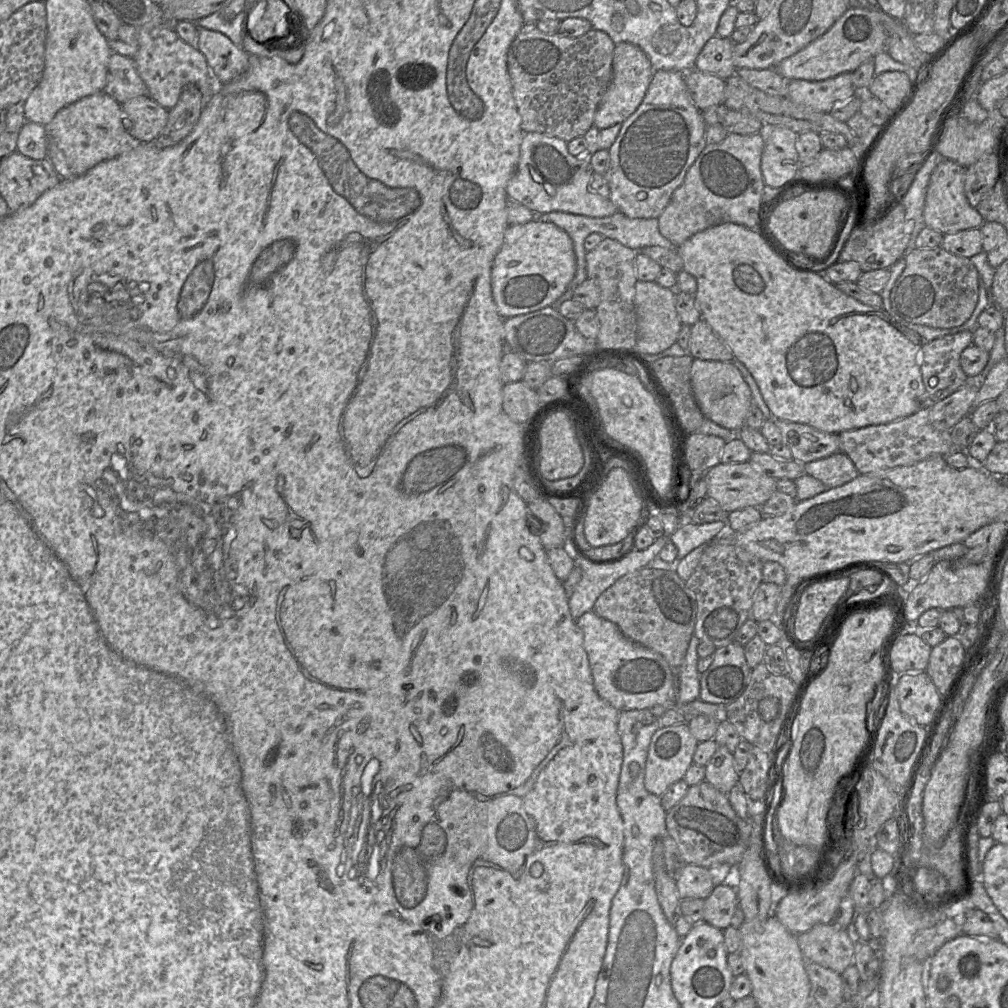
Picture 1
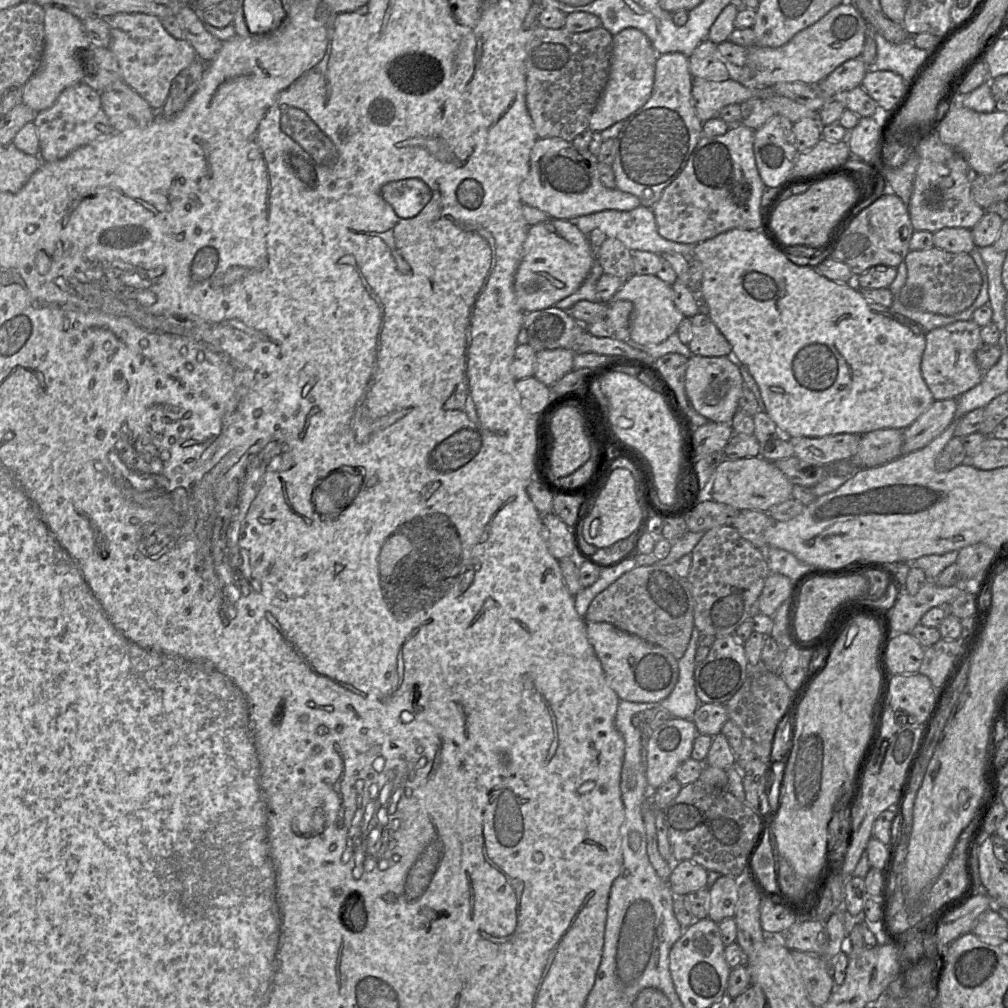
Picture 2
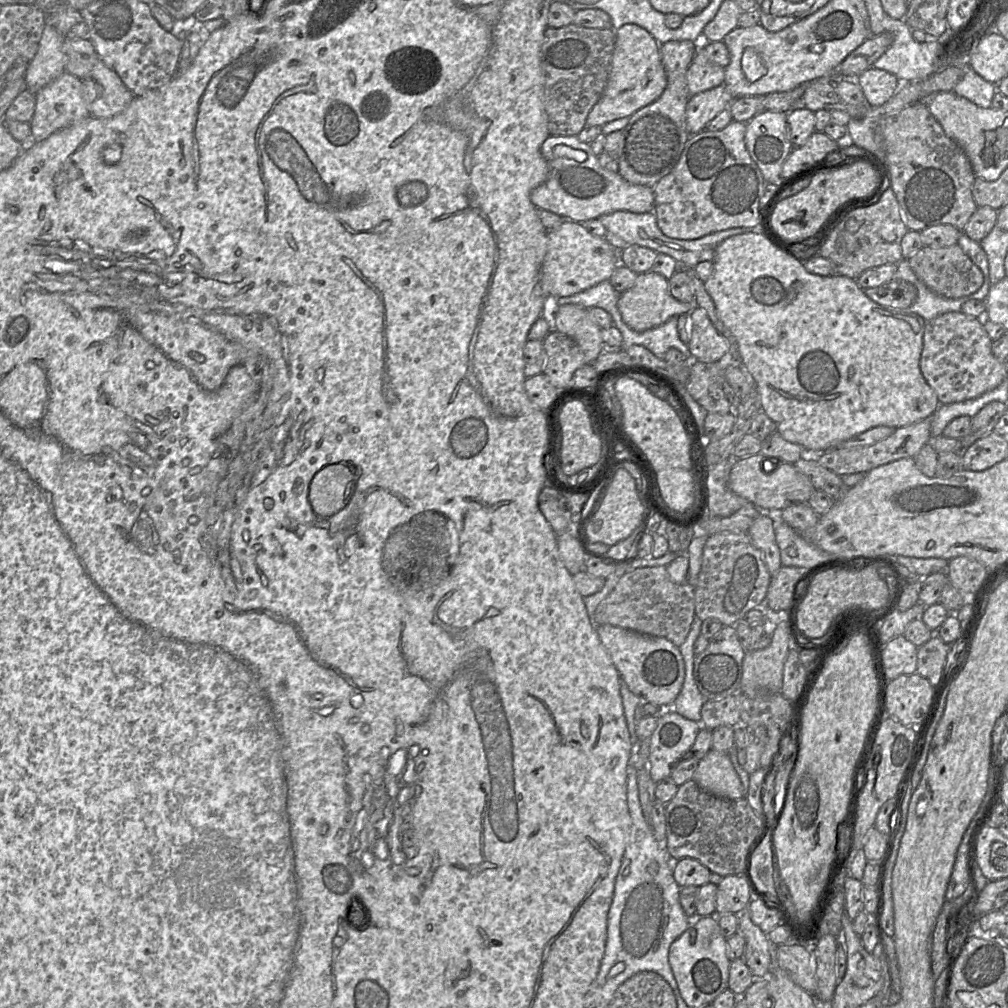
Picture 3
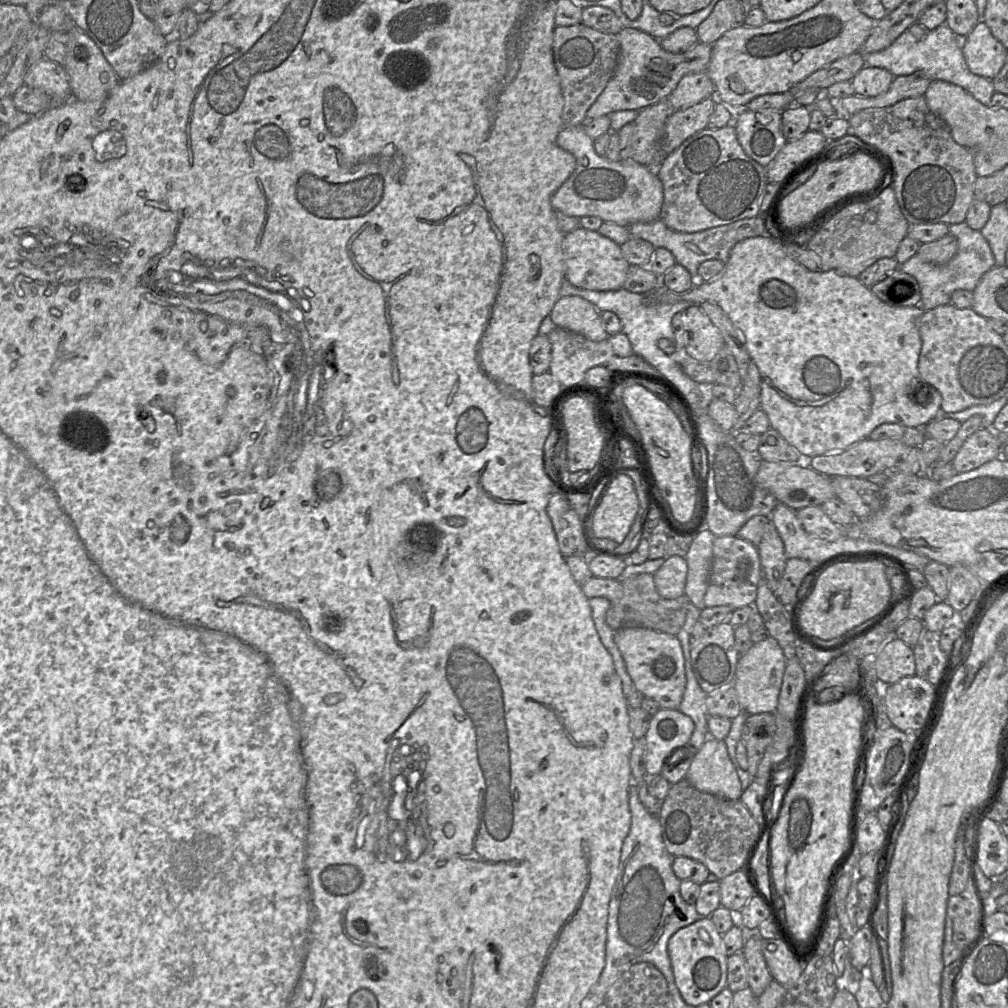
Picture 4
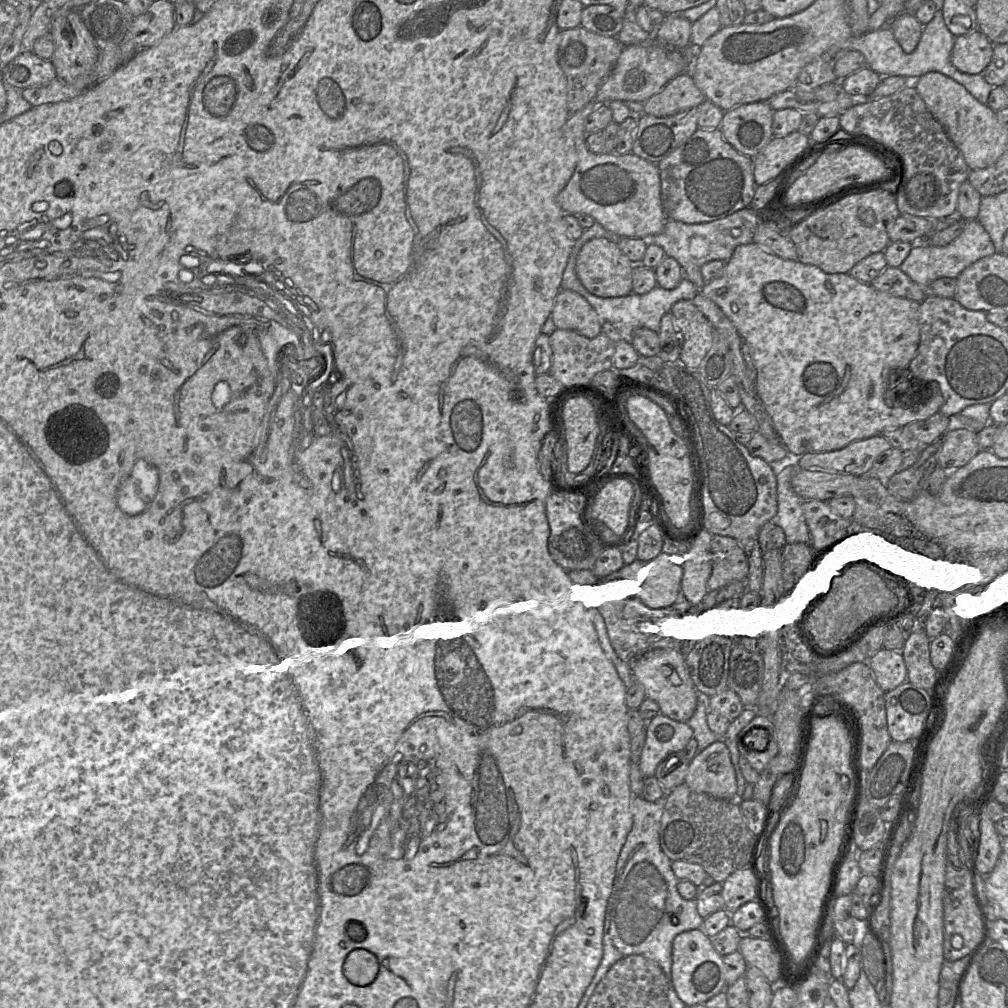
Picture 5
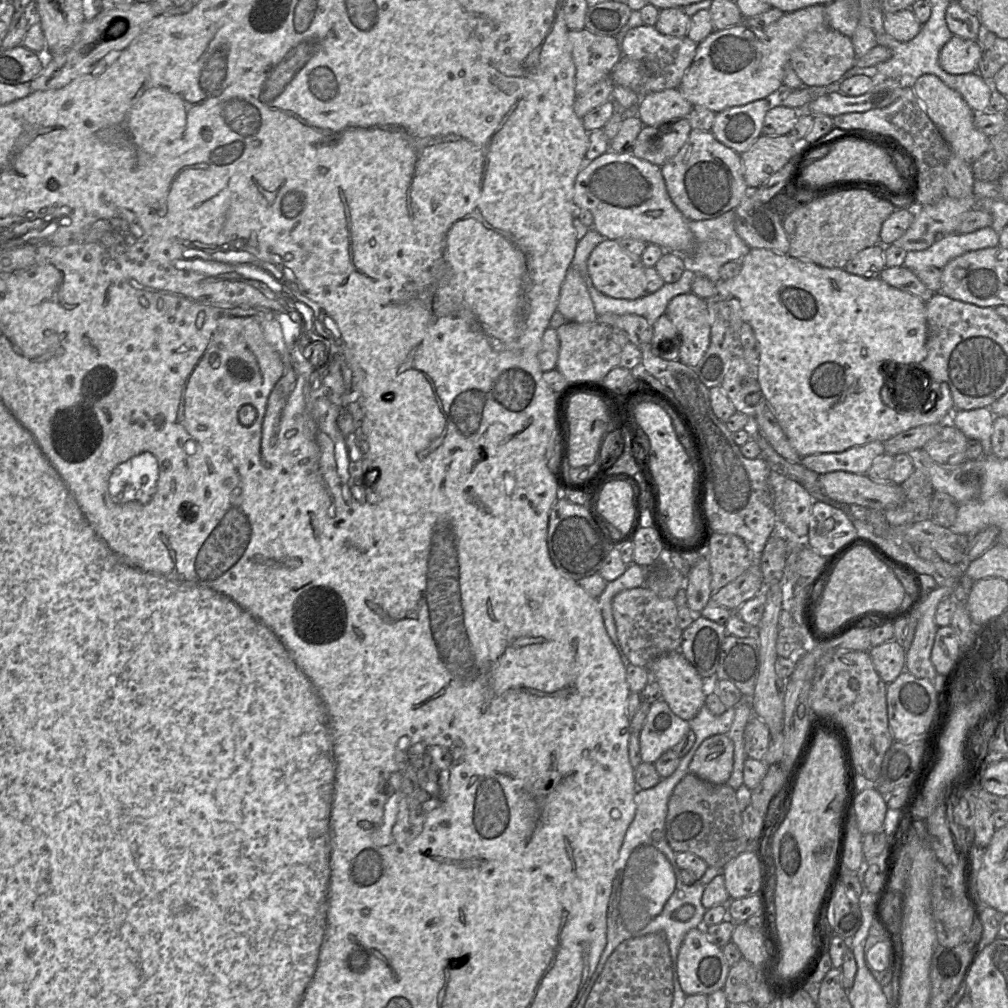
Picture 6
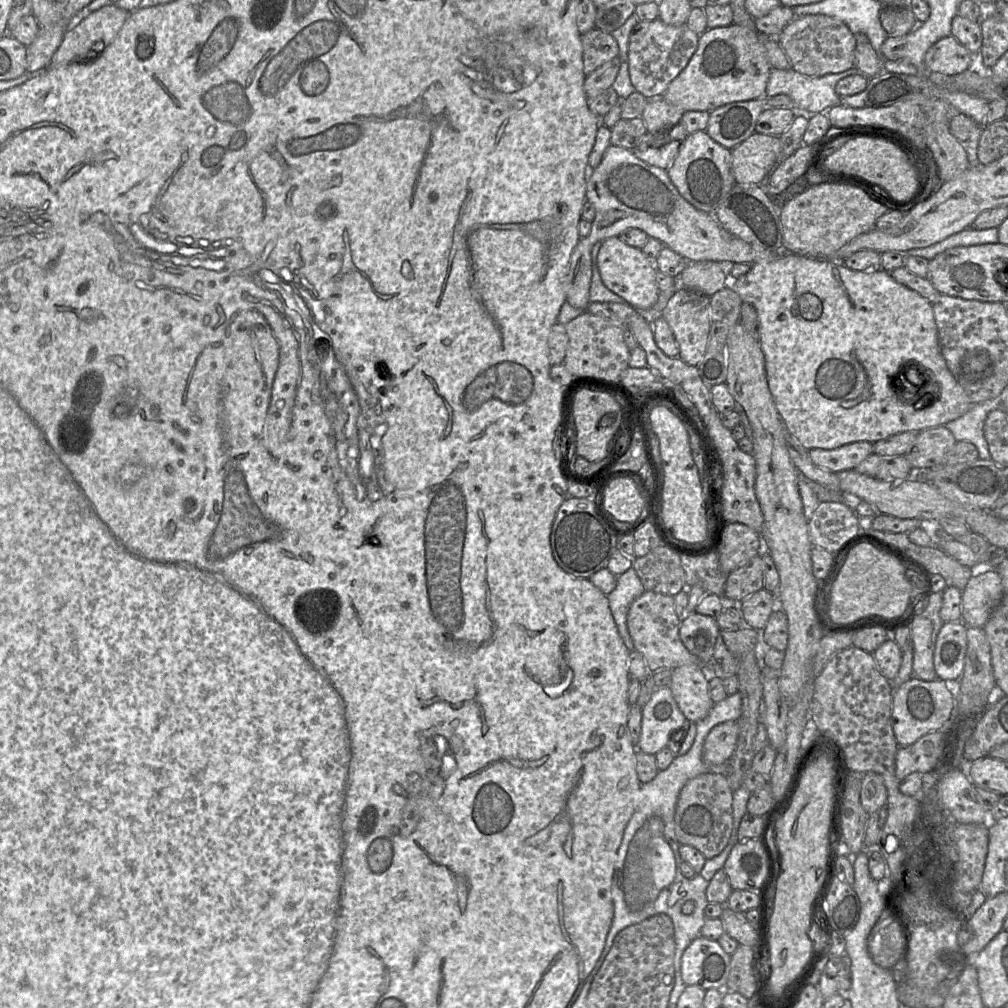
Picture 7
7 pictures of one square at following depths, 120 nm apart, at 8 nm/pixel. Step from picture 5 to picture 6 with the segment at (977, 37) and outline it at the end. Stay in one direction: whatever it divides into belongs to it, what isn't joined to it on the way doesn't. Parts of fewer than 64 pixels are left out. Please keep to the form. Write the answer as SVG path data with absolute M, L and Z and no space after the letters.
M953 35L939 54L939 65L947 73L962 75L978 71L982 59L979 40L963 39Z

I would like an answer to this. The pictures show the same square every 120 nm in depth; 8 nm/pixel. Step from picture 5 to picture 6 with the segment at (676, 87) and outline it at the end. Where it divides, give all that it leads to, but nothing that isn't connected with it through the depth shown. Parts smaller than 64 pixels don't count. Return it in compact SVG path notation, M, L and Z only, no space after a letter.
M678 88L645 93L638 103L638 117L644 126L660 126L687 117L693 105Z

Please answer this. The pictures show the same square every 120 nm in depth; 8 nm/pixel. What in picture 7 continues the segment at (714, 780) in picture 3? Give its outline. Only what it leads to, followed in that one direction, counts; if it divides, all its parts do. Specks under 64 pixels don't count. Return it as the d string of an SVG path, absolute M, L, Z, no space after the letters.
M725 721L713 727L704 740L704 762L707 765L727 765L736 749L738 734L738 721Z

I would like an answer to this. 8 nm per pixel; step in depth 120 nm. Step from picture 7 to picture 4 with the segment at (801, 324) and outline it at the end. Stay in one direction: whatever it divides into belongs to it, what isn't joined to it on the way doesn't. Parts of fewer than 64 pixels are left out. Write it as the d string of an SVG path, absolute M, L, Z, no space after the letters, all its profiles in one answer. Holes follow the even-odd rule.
M763 235L763 236L757 236L757 237L751 237L744 239L740 242L738 242L730 251L729 258L725 262L724 265L724 271L723 273L717 277L716 279L713 279L712 281L697 281L695 278L695 285L687 292L685 293L675 293L668 289L665 285L661 284L661 279L660 279L660 284L652 289L649 292L646 293L639 293L646 295L646 304L674 304L677 303L678 301L688 301L693 303L694 305L700 305L705 301L708 302L713 302L717 306L719 306L723 312L727 315L727 317L730 319L732 324L739 329L746 341L746 348L749 354L749 357L751 361L753 361L759 371L760 374L760 409L762 409L769 420L770 427L777 431L791 446L793 446L802 456L804 459L812 459L815 456L818 455L823 455L826 453L835 453L838 451L842 451L846 449L847 447L851 446L852 444L868 438L869 434L879 425L884 424L884 423L894 423L894 424L901 424L907 427L916 427L916 428L922 428L925 427L930 421L932 421L938 410L940 409L941 406L941 394L940 392L931 384L923 380L919 374L918 371L918 360L919 360L919 355L921 351L921 346L922 346L922 340L920 337L920 333L918 330L918 319L920 318L921 314L924 312L920 306L911 306L911 307L896 307L896 306L890 306L886 304L885 302L881 301L878 297L876 297L869 289L869 287L863 285L857 277L850 277L848 275L843 275L836 273L835 270L830 270L827 272L822 272L822 271L810 271L800 265L797 261L795 261L792 257L790 257L784 250L783 246L774 239L774 237L770 237L769 235ZM916 394L916 397L921 398L924 400L924 404L919 406L917 405L914 400L913 396Z

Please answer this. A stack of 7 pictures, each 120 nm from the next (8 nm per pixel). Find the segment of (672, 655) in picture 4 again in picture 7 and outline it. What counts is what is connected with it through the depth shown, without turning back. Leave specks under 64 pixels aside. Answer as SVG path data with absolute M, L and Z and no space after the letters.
M684 665L672 670L669 688L689 722L704 719L714 705L708 692L709 677L707 667Z

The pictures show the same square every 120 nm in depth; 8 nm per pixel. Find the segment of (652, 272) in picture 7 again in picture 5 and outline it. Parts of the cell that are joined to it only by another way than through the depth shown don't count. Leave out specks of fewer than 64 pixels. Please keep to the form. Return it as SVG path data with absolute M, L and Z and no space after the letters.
M592 238L581 248L576 260L576 273L584 287L602 298L620 297L632 292L632 270L629 258L618 247L616 238Z

